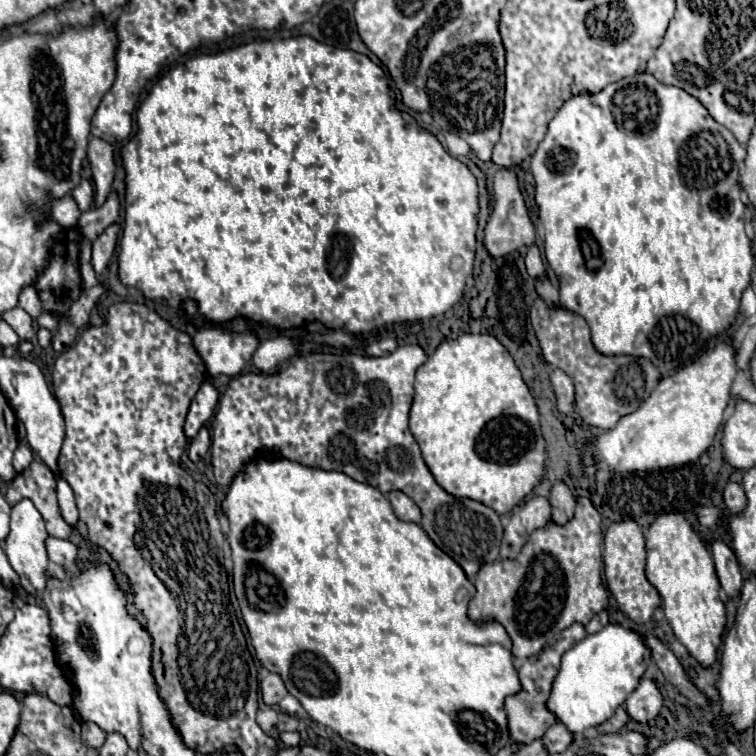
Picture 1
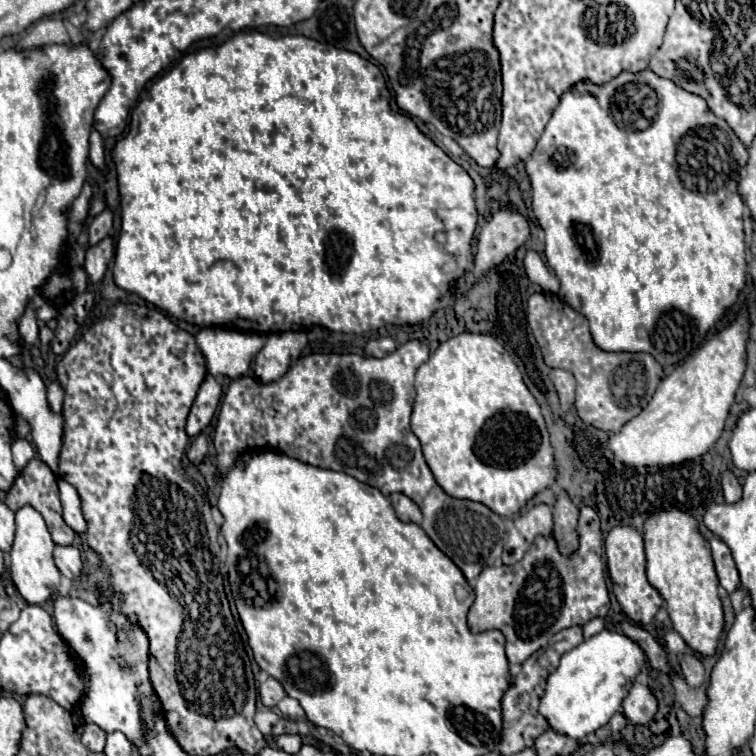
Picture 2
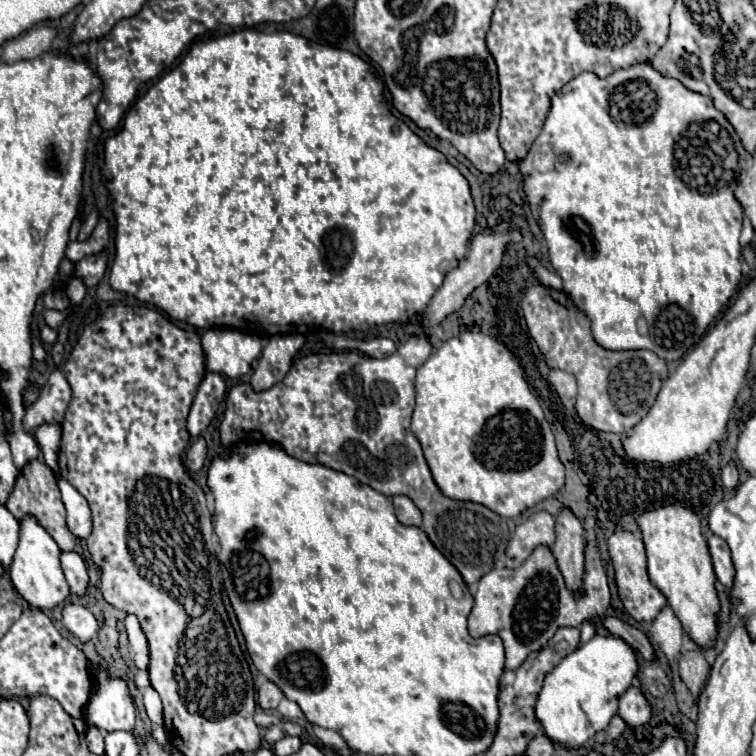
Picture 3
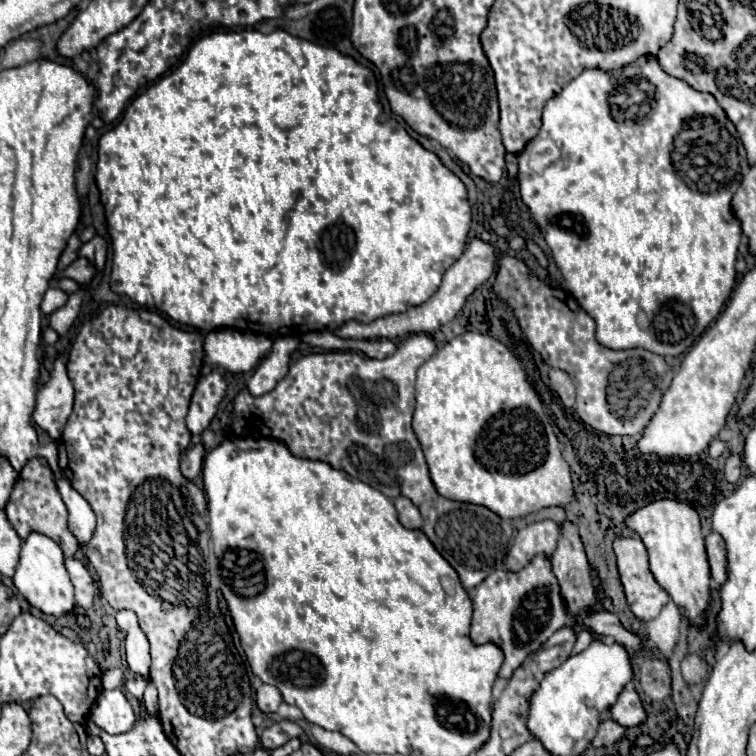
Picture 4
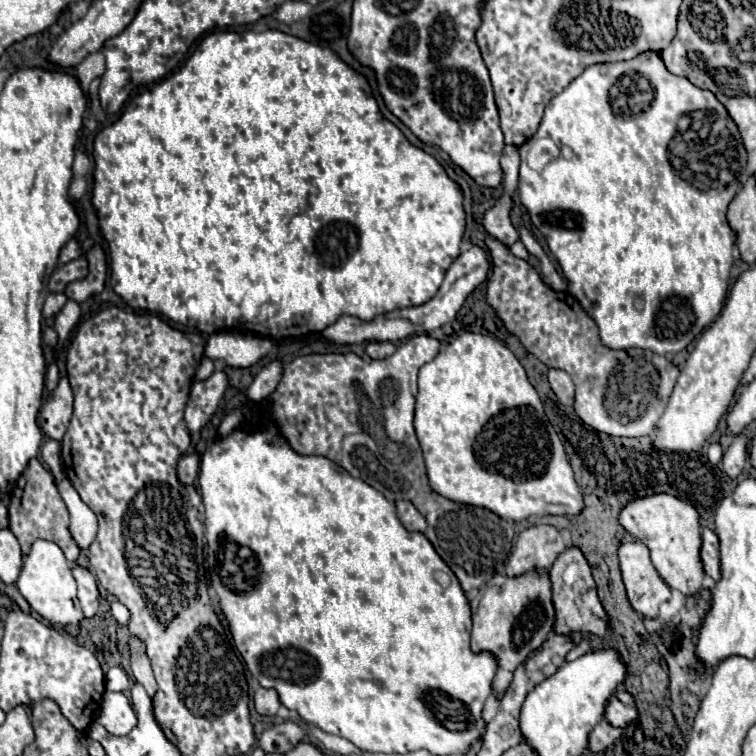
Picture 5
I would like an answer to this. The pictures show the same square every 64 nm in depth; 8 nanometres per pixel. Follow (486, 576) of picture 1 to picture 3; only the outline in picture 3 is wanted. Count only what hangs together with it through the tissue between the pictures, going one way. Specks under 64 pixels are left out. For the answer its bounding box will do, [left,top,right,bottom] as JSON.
[468,516,610,668]

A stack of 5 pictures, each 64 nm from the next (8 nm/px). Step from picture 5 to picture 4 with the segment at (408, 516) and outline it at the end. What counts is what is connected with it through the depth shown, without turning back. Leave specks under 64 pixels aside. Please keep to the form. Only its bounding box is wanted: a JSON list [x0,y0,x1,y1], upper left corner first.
[394,496,422,528]

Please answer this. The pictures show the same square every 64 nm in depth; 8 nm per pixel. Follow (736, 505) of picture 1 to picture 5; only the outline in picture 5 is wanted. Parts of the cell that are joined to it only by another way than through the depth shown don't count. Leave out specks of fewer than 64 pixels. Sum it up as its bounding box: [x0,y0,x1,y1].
[724,436,748,478]

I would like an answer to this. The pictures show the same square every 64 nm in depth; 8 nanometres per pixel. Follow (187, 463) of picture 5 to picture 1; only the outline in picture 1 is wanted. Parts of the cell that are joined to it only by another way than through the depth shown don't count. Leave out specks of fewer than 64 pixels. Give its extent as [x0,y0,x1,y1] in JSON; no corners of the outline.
[188,426,210,462]

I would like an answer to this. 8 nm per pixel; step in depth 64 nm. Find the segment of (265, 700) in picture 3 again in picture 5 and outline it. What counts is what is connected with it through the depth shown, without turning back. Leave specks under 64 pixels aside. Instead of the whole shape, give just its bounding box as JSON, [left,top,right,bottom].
[254,688,280,716]

